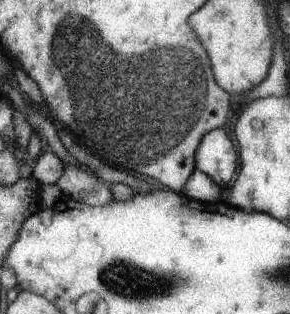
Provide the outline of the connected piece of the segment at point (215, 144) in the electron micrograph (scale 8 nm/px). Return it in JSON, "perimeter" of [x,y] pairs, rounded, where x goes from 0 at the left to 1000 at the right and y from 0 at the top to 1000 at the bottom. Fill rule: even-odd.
{"perimeter":[[[741,408],[710,420],[683,452],[672,497],[672,535],[717,554],[755,592],[779,602],[786,573],[814,541],[814,478],[793,439],[766,408]]]}

